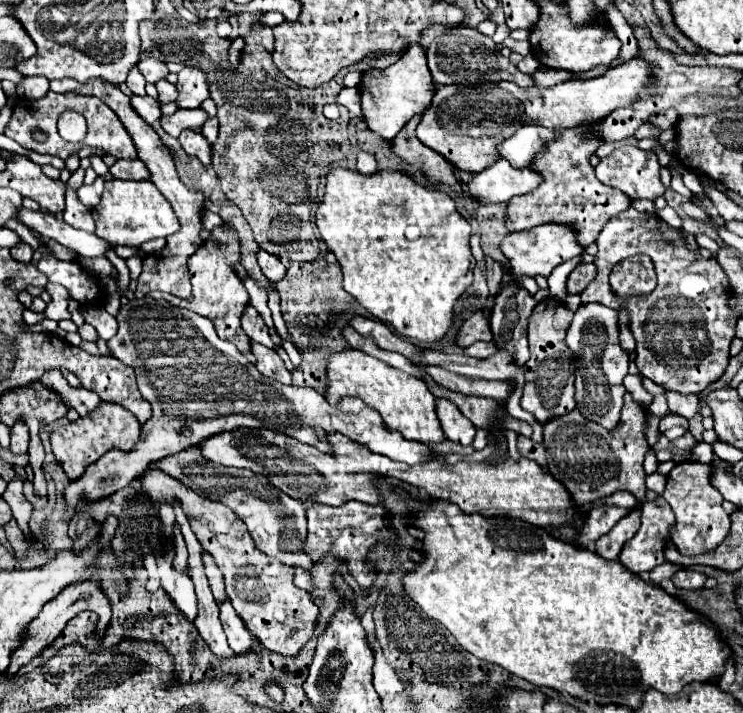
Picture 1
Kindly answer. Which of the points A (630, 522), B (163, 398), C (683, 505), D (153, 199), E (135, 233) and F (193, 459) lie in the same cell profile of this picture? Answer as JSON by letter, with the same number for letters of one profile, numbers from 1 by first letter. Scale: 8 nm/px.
{"A":1,"B":2,"C":3,"D":4,"E":4,"F":5}

